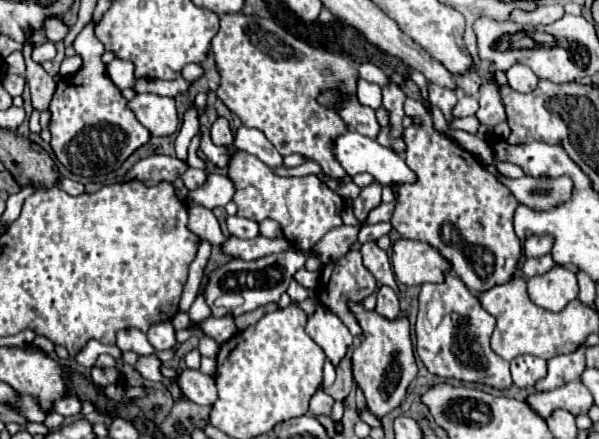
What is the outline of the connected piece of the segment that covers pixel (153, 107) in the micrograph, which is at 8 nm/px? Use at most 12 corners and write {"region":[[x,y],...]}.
{"region":[[142,93],[128,109],[152,135],[178,131],[172,97]]}

